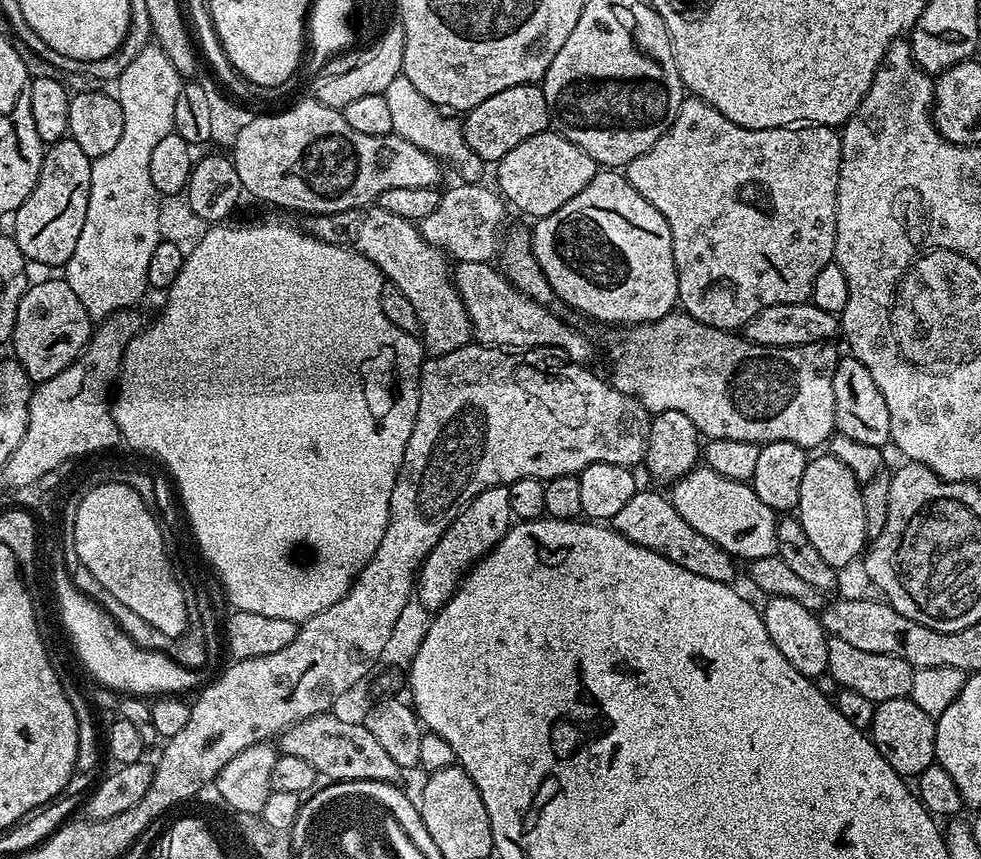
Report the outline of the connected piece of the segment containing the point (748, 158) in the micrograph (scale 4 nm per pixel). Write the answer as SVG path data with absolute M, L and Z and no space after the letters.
M686 98L674 118L674 122L650 146L648 152L638 154L626 165L626 175L630 186L666 218L672 235L674 246L674 266L678 274L678 304L689 316L702 322L708 328L740 330L744 325L766 310L766 306L805 302L811 297L814 278L822 270L822 266L833 263L836 254L836 199L838 198L838 174L840 173L840 132L827 124L811 126L789 126L786 128L743 128L730 118L726 118L714 106L705 100Z

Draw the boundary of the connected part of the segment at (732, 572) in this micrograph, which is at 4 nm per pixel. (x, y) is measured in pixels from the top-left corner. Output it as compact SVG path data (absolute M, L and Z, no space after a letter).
M637 490L630 502L626 502L626 506L614 514L610 526L622 534L622 538L646 550L654 550L654 554L662 554L662 558L682 566L682 570L690 570L690 574L702 574L702 578L714 578L714 582L723 584L735 581L737 561L726 550L722 550L722 546L698 534L698 530L694 530L694 526L690 526L690 522L686 522L678 510L674 510L671 499L665 493L663 496L660 492Z

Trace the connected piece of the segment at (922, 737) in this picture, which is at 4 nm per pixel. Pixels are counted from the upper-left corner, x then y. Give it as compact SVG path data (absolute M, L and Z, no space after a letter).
M908 696L890 698L876 705L872 727L870 729L872 744L894 766L899 776L915 778L926 766L933 764L936 758L936 722L922 706L915 704Z

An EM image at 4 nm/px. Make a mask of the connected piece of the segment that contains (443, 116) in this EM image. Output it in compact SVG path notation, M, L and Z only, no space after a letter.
M403 74L394 78L394 82L390 82L390 86L384 91L384 97L390 109L390 122L395 135L406 138L406 142L418 146L418 150L430 154L437 162L443 162L445 165L453 164L460 171L459 179L463 183L479 184L485 179L483 176L486 161L478 158L478 154L474 154L474 150L466 146L463 123L455 115L430 102L430 98L425 98L413 86L410 78L406 78Z

